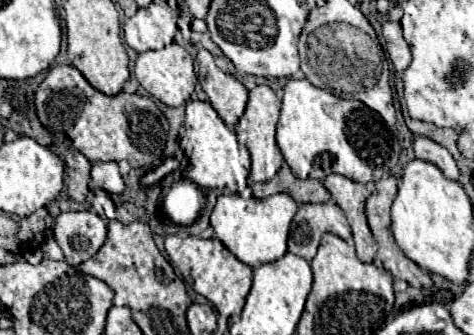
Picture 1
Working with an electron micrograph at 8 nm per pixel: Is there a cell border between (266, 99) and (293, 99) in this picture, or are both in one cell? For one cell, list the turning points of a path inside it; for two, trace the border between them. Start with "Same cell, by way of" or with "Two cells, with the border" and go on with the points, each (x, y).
Two cells, with the border (281, 95), (281, 116), (276, 126), (276, 140), (285, 158), (284, 164)

